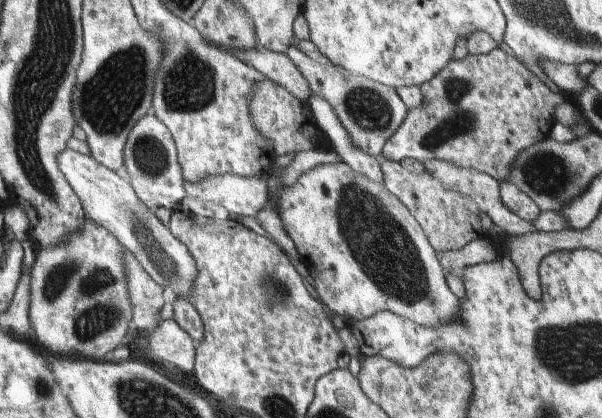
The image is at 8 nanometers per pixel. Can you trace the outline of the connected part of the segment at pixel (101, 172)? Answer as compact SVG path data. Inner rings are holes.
M64 148L55 158L57 168L65 176L69 186L79 199L84 216L95 224L106 228L116 240L139 262L145 269L145 274L161 288L169 287L175 298L187 298L191 294L191 284L197 276L195 260L187 252L187 248L177 238L173 238L169 229L161 224L152 210L148 209L135 196L133 189L128 194L121 194L119 178L97 164L89 155L82 155L71 149Z

